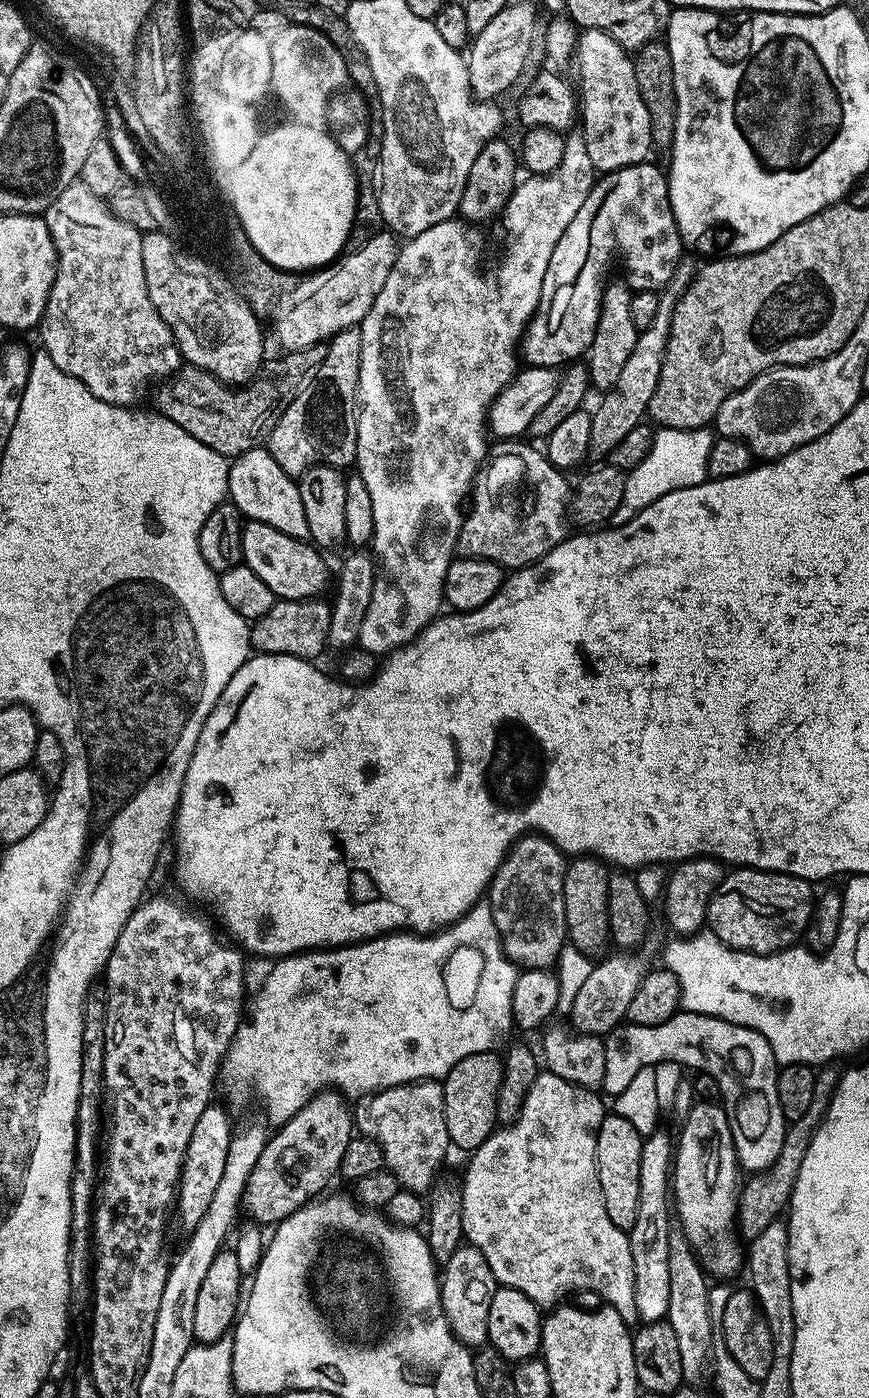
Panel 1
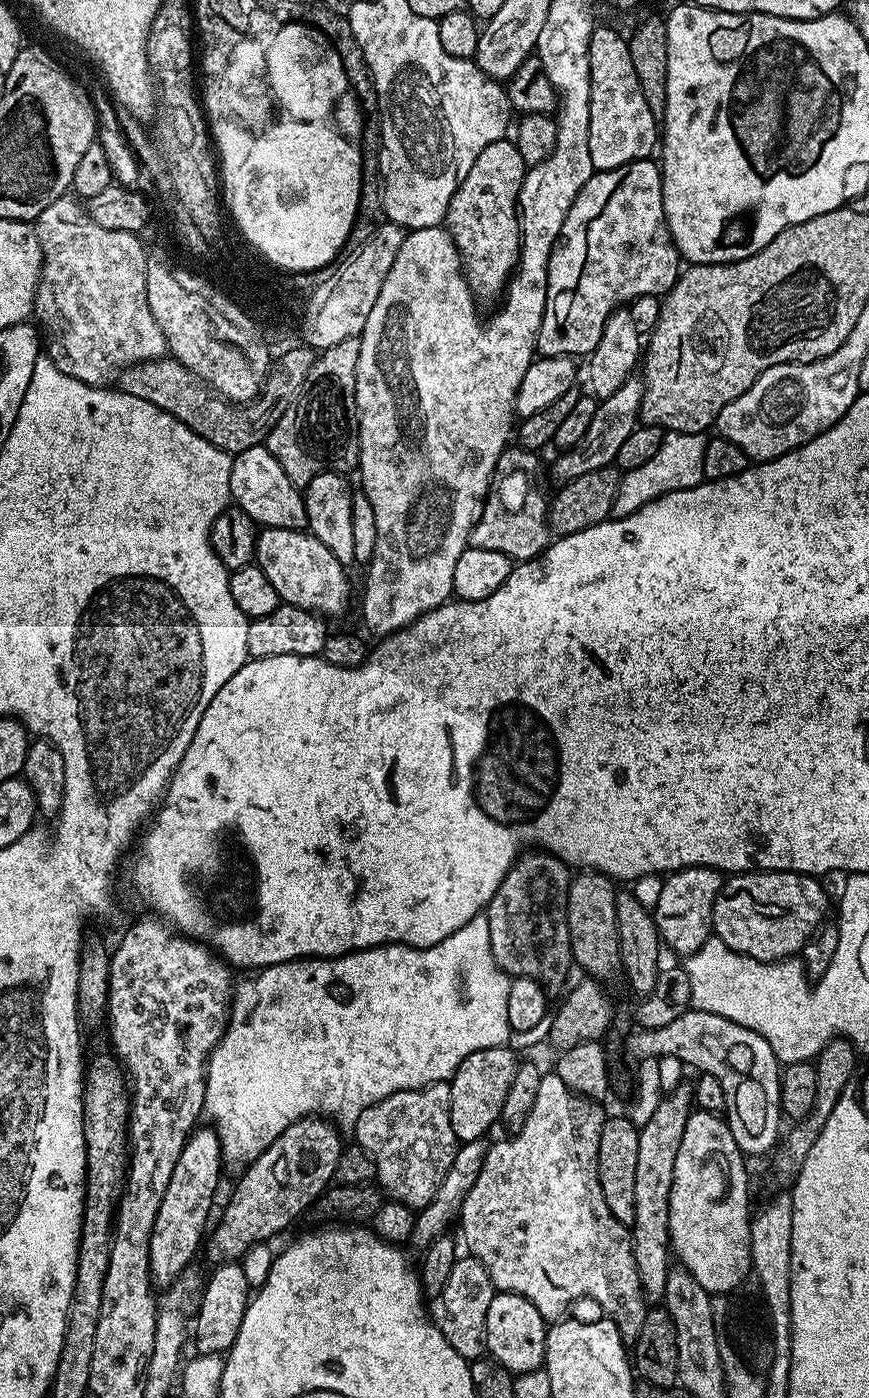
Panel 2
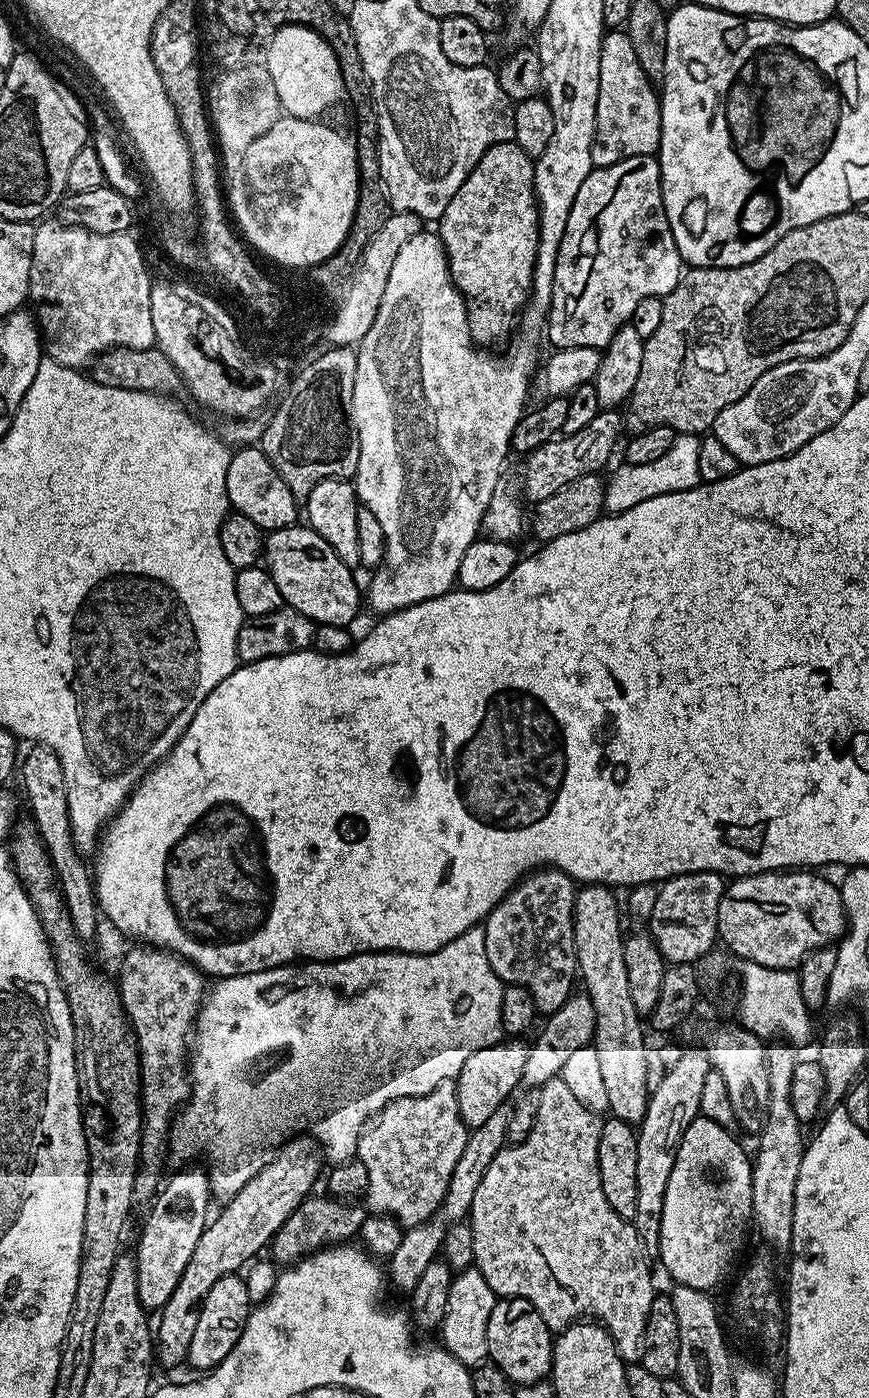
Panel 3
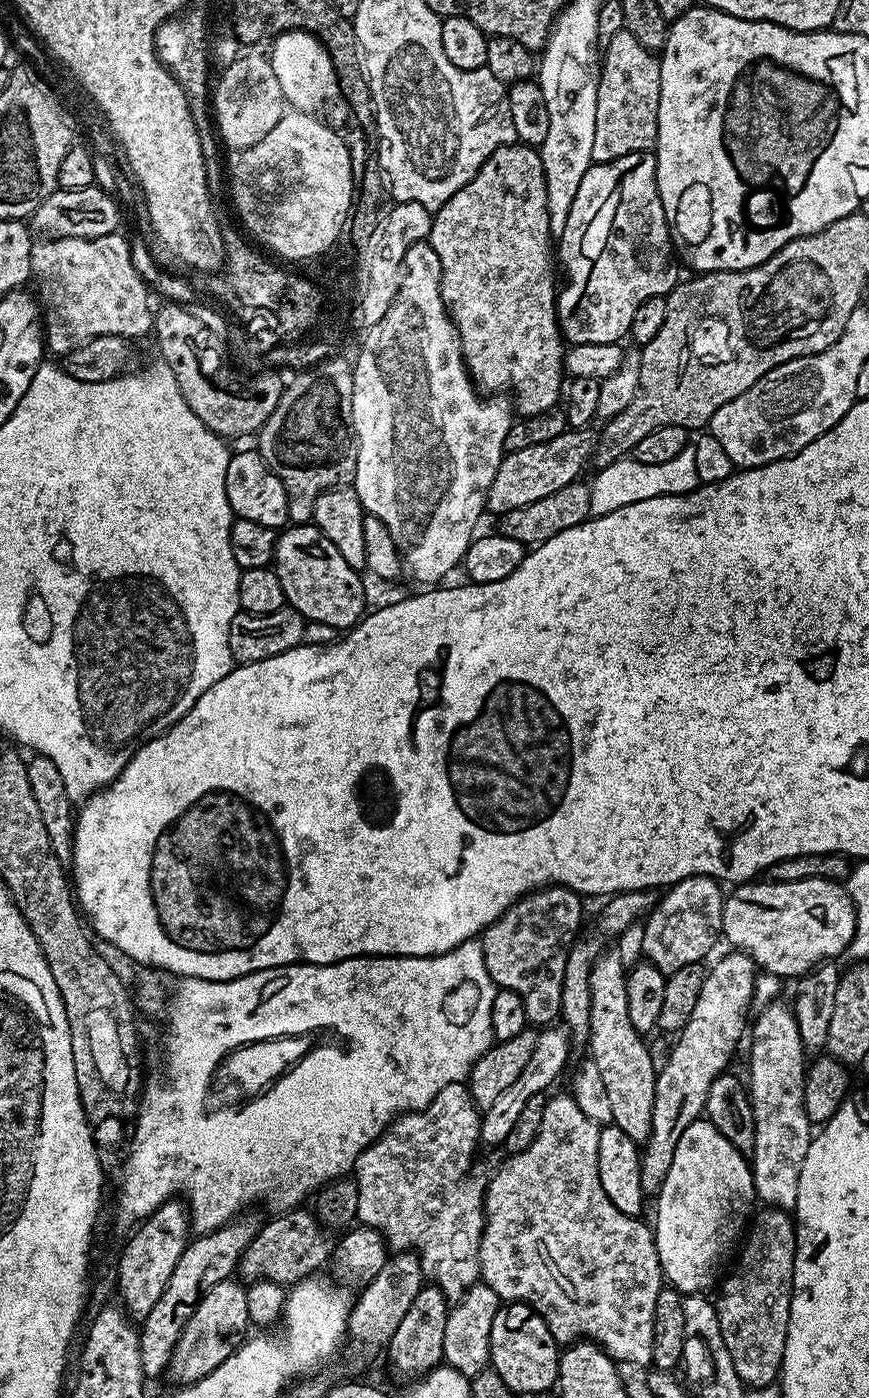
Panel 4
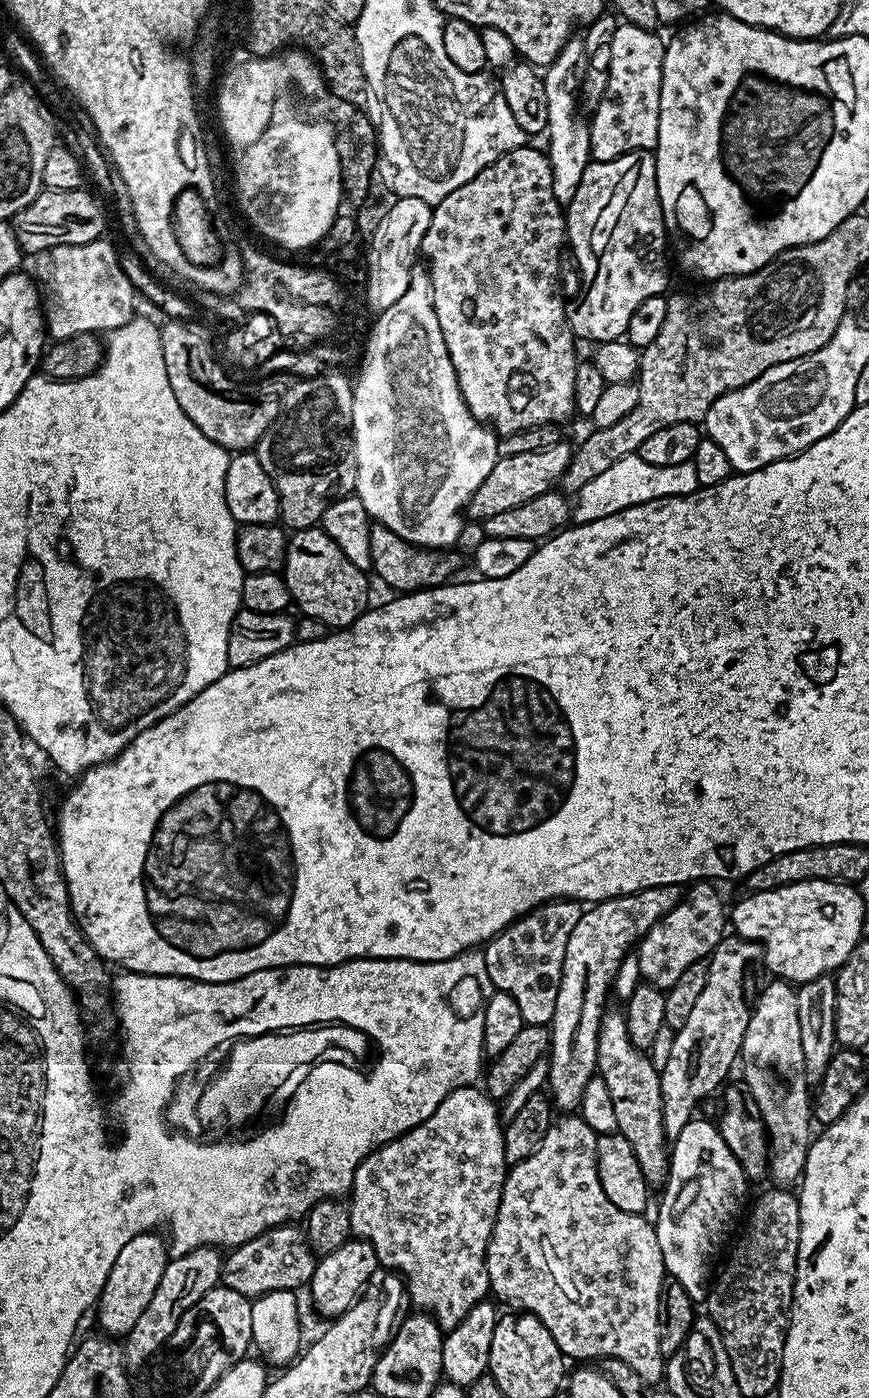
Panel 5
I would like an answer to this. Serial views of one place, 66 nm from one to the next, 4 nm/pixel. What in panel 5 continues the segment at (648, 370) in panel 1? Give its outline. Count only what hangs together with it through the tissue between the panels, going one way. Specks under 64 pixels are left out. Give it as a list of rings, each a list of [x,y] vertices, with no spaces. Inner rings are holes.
[[[561,442],[554,446],[546,446],[542,450],[530,450],[530,454],[510,454],[501,456],[494,462],[494,470],[486,474],[486,482],[474,490],[468,499],[466,516],[469,521],[483,522],[514,506],[522,506],[522,502],[530,502],[530,498],[538,498],[542,494],[553,491],[560,483],[560,475],[572,461],[574,448],[570,443]]]

